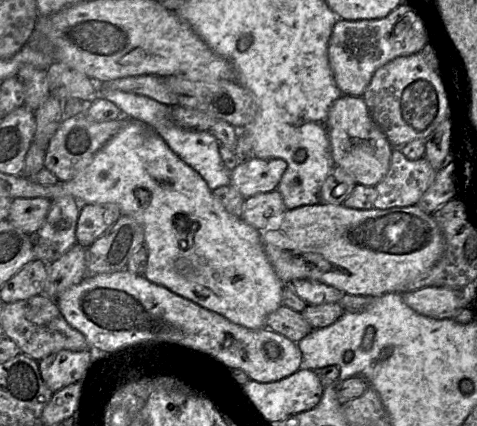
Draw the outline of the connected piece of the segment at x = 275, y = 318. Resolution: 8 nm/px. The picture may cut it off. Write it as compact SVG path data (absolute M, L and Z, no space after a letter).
M284 305L268 315L265 327L293 342L298 342L312 330L300 312L296 312Z

